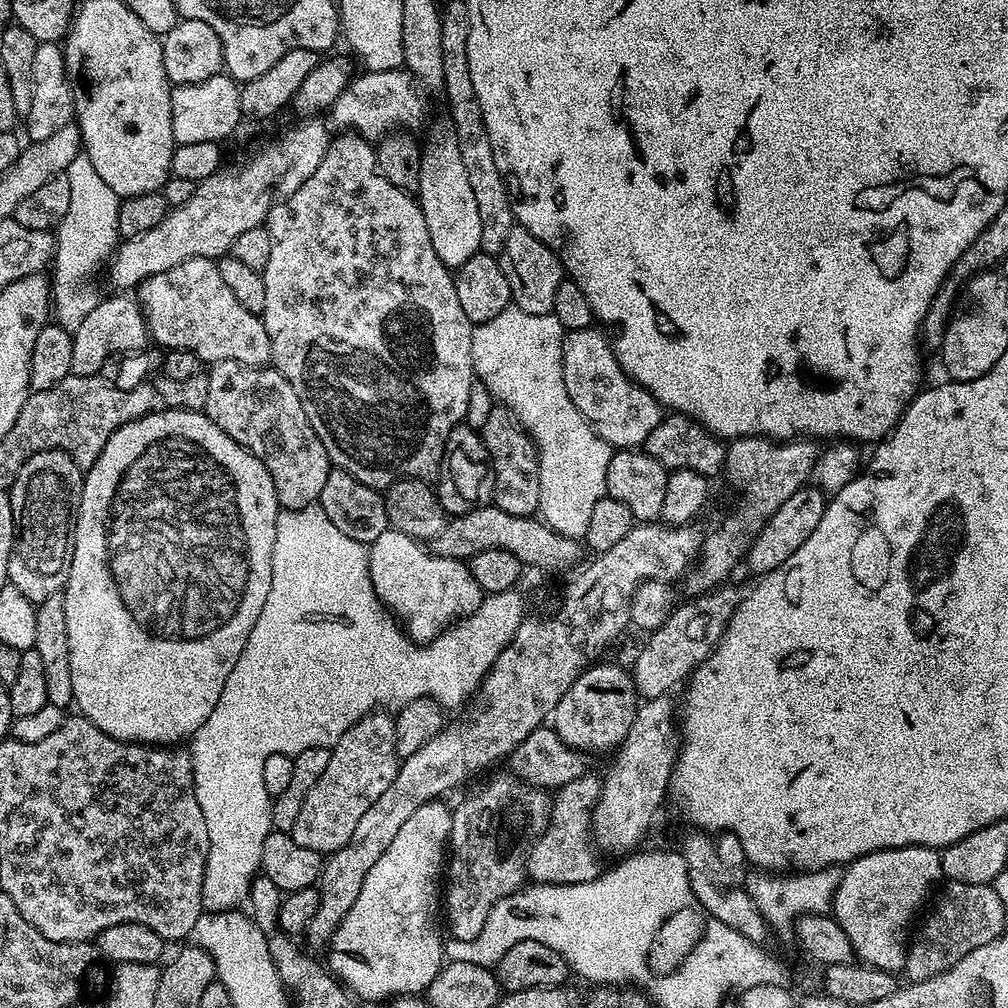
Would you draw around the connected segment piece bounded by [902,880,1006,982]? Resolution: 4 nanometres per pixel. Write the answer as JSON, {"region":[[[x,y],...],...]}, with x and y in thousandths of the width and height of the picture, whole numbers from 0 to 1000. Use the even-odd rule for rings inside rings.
{"region":[[[946,873],[938,876],[938,878],[937,886],[930,891],[925,906],[918,911],[913,926],[910,929],[908,926],[901,940],[901,949],[895,964],[896,967],[901,967],[902,973],[927,970],[931,966],[942,962],[942,958],[946,958],[946,954],[954,954],[954,950],[958,950],[958,946],[962,946],[962,942],[970,942],[970,938],[978,938],[978,935],[988,933],[997,924],[998,908],[995,905],[994,894],[990,891],[983,877],[955,877]]]}

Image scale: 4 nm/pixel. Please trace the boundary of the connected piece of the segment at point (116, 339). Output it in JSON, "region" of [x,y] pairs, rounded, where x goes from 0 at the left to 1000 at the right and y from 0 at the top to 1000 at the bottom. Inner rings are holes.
{"region":[[[127,292],[104,293],[93,308],[86,312],[75,329],[71,330],[73,348],[69,354],[72,373],[93,373],[98,370],[101,359],[110,353],[118,353],[124,349],[137,349],[148,344],[147,321],[143,317],[143,307],[138,297]]]}

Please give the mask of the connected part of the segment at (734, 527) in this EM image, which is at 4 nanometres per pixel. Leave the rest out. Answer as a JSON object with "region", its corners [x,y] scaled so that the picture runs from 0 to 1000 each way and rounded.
{"region":[[[734,433],[730,437],[721,438],[718,446],[718,466],[717,471],[722,472],[722,476],[734,487],[734,497],[730,500],[730,505],[711,522],[707,528],[699,527],[696,532],[694,551],[692,558],[688,560],[685,566],[678,572],[677,580],[684,588],[684,592],[689,593],[697,591],[699,587],[713,583],[719,578],[718,575],[730,563],[730,559],[735,559],[736,553],[741,549],[742,542],[746,538],[746,533],[751,532],[766,511],[788,490],[793,484],[799,483],[805,477],[806,467],[813,454],[814,445],[810,444],[811,438],[806,435],[791,435],[781,438],[771,438],[763,437],[760,433]]]}

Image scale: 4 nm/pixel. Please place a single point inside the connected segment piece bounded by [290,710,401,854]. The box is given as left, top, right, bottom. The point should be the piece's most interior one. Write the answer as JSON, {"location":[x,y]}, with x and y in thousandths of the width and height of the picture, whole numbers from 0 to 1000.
{"location":[360,756]}

